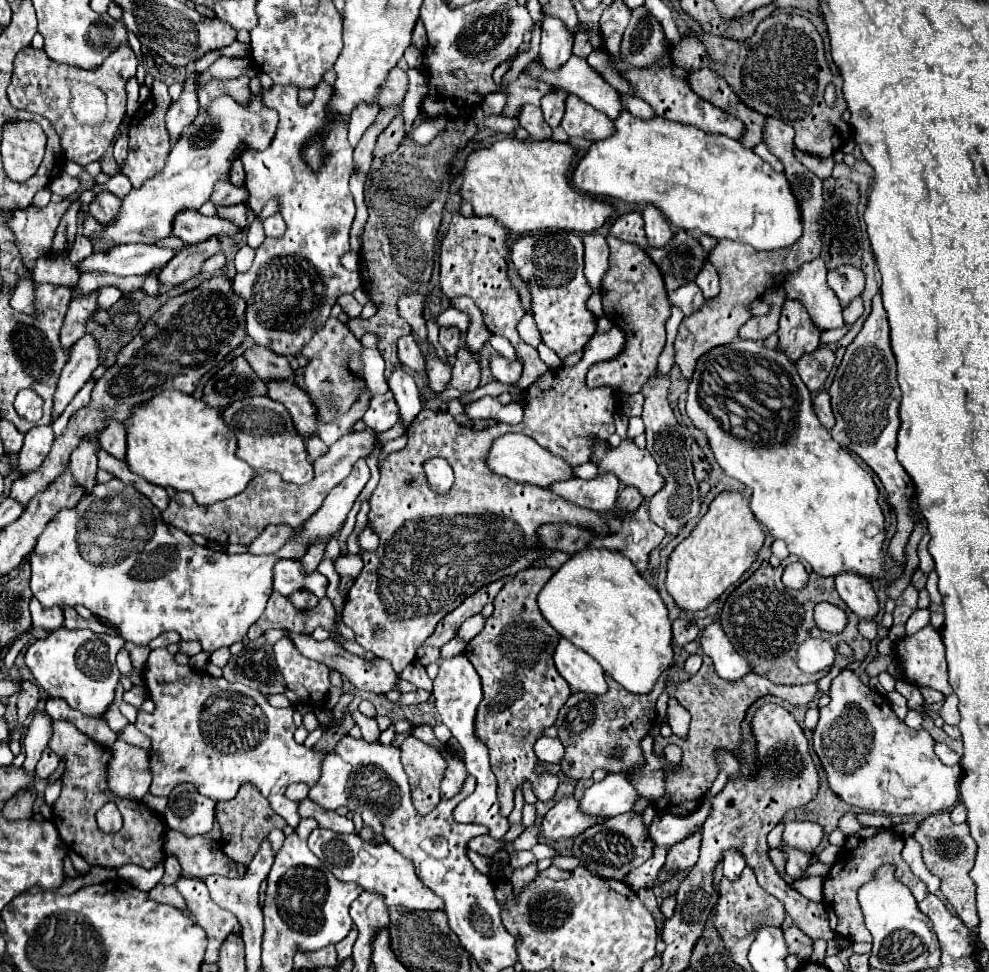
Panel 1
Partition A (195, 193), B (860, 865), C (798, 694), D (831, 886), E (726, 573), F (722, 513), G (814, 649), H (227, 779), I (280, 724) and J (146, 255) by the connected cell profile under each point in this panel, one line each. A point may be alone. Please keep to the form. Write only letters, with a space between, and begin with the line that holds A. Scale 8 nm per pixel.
A
B D
C
E F
G
H I
J

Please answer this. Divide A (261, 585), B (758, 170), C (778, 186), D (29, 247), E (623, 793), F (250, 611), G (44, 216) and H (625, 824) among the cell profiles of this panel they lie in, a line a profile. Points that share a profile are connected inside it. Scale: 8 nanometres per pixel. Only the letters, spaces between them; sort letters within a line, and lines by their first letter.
A F
B C
D G
E
H

